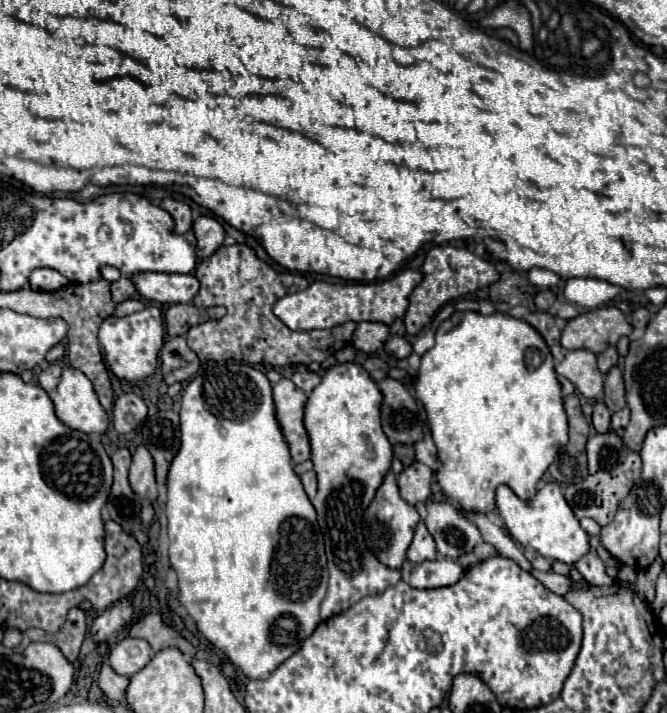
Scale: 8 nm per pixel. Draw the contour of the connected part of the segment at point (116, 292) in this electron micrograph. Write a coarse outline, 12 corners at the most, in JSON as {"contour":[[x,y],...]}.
{"contour":[[131,277],[111,283],[113,301],[121,303],[135,293]]}

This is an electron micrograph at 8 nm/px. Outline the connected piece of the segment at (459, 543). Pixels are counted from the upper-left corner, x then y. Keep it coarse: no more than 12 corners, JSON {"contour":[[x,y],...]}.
{"contour":[[427,503],[441,557],[471,553],[481,533],[459,507]]}

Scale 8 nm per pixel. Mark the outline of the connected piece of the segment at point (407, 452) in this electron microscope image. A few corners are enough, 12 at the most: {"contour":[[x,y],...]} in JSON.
{"contour":[[395,445],[395,457],[409,467],[415,461],[415,449]]}

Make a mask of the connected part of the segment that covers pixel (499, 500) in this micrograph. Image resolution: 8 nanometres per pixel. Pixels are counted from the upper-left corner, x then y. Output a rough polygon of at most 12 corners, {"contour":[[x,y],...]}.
{"contour":[[507,485],[495,507],[513,541],[573,565],[589,535],[561,487],[529,501]]}

